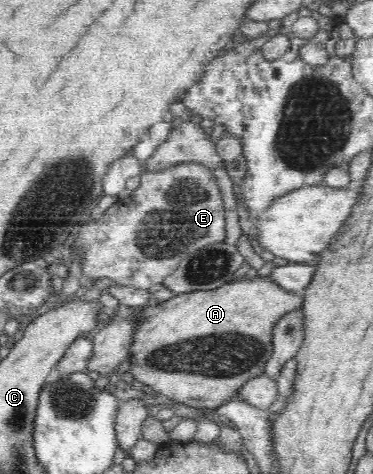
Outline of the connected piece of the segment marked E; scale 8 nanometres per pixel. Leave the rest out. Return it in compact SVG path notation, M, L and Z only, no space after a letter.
M181 162L159 171L146 171L140 175L140 184L132 192L125 193L120 196L120 200L110 209L107 209L103 213L100 219L89 220L89 223L80 225L75 230L75 238L72 248L71 261L75 261L78 257L78 261L82 265L82 275L83 280L86 282L94 282L101 277L107 277L107 279L113 279L115 283L127 287L132 287L133 289L147 289L157 283L162 283L166 277L169 277L172 273L175 273L175 269L179 267L179 264L184 260L189 254L196 252L198 249L205 247L209 244L216 244L217 242L223 242L225 239L225 216L224 216L224 203L221 192L219 192L219 185L213 173L212 169L205 164L199 162Z

